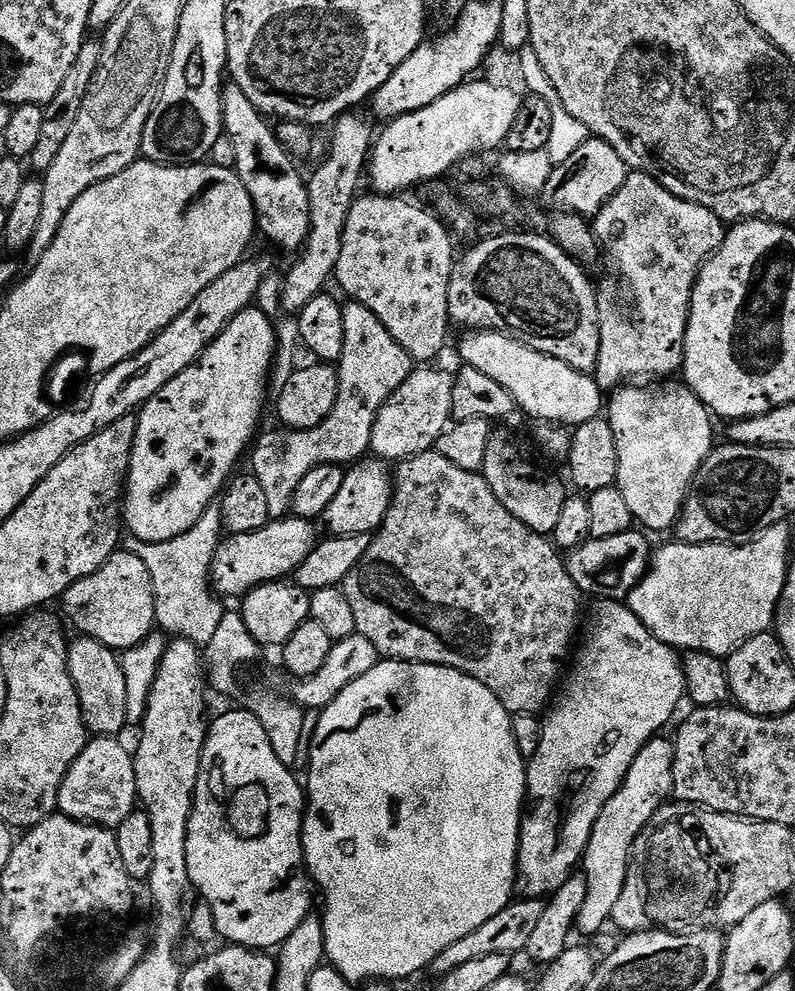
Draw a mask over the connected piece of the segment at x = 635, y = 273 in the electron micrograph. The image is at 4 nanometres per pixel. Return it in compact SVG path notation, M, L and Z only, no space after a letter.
M629 171L626 182L622 186L622 190L618 190L618 194L614 196L602 208L602 210L594 217L594 231L596 234L596 243L606 255L612 259L614 267L620 271L620 276L624 279L624 284L628 287L628 296L632 299L632 309L619 308L616 304L601 303L600 306L600 345L598 346L598 362L596 363L596 371L594 373L601 392L611 394L617 388L625 386L648 386L653 382L663 381L665 378L672 376L681 371L684 367L684 339L686 338L686 326L690 318L690 306L692 305L692 295L694 294L694 286L696 279L700 276L700 271L712 255L722 246L726 235L725 221L713 214L710 210L706 210L706 206L698 206L689 200L678 198L674 194L670 194L670 190L666 190L653 176L649 176L647 172Z

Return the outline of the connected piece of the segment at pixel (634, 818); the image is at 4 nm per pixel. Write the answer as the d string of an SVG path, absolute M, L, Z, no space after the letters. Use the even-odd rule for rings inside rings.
M657 738L649 742L640 751L638 758L630 766L622 786L602 806L602 814L598 814L598 822L594 822L594 830L590 834L590 842L584 851L582 875L586 880L586 898L582 901L582 910L578 910L575 931L584 936L596 936L607 925L612 916L614 902L618 902L618 894L626 880L626 870L630 862L630 854L638 834L650 822L656 811L664 807L672 796L674 782L674 743L671 739Z

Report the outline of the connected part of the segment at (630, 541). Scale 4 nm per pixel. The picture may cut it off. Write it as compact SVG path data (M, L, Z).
M633 530L614 534L614 538L590 538L582 546L571 549L567 553L566 563L570 578L574 578L574 586L578 586L585 597L596 596L597 601L627 601L628 595L636 589L638 582L642 582L652 563L654 548L648 545L647 538L643 531Z

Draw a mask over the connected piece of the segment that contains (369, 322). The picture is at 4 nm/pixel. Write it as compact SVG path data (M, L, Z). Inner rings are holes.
M348 302L343 305L343 310L344 341L338 361L340 389L334 410L330 410L326 422L308 432L284 430L269 436L261 435L251 449L250 472L262 482L272 520L283 520L289 515L294 490L298 490L298 482L302 482L310 470L327 464L351 466L369 451L375 419L414 369L412 356L394 342L390 330L386 330L366 306Z

